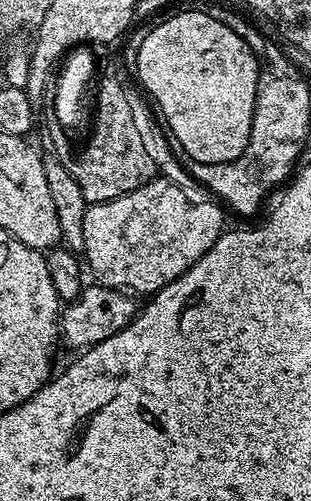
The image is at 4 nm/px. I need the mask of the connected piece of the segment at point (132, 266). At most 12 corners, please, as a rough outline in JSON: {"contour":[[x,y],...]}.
{"contour":[[157,175],[88,206],[99,284],[157,293],[226,229],[221,202]]}

